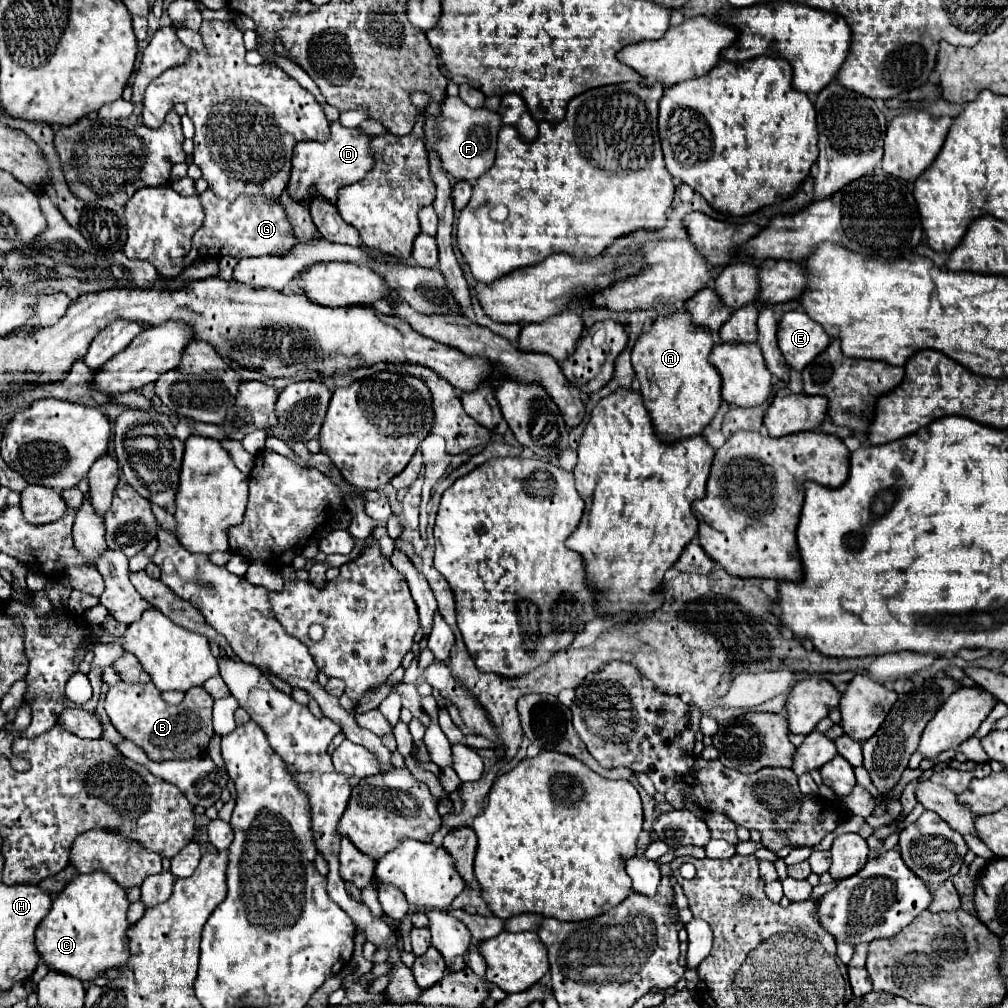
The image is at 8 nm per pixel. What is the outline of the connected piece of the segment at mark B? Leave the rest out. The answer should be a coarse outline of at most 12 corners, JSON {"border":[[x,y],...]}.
{"border":[[119,681],[105,711],[151,761],[191,759],[213,737],[213,699],[167,705],[153,683]]}

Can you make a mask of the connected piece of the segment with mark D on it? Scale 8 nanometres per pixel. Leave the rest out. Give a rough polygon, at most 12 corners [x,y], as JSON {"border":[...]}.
{"border":[[331,123],[325,143],[295,145],[289,193],[335,203],[373,169],[371,135]]}

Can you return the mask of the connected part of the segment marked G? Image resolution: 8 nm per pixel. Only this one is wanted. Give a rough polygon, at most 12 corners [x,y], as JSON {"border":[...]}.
{"border":[[199,195],[205,219],[185,265],[285,255],[297,245],[285,207]]}

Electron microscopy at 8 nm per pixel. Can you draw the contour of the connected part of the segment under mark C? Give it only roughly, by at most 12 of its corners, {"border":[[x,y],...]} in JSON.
{"border":[[77,875],[37,927],[53,969],[91,981],[129,957],[129,899]]}

